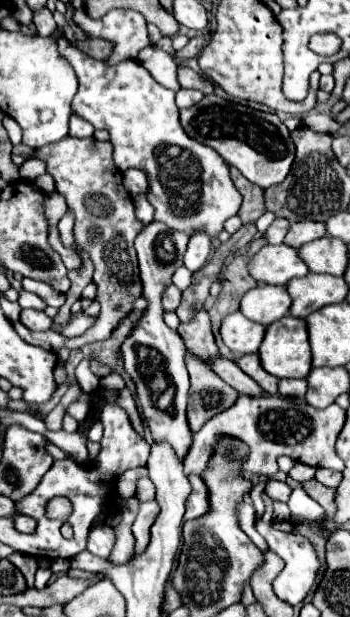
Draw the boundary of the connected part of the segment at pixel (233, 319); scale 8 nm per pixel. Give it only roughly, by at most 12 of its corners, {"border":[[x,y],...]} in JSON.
{"border":[[225,316],[221,338],[239,356],[257,352],[265,326]]}

